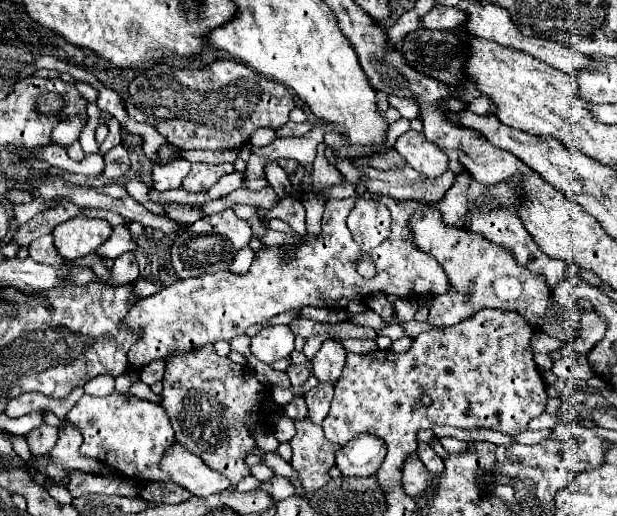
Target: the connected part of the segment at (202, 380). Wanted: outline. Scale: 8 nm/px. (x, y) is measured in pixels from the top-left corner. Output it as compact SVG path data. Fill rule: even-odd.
M213 346L203 348L201 352L191 352L189 356L171 356L165 368L161 406L173 424L177 442L199 456L209 468L227 476L233 486L249 474L245 458L257 446L251 430L243 424L247 416L263 410L265 418L271 414L285 414L291 420L307 418L307 404L303 396L295 396L285 406L275 404L269 390L252 371L231 362L229 358L217 356Z

